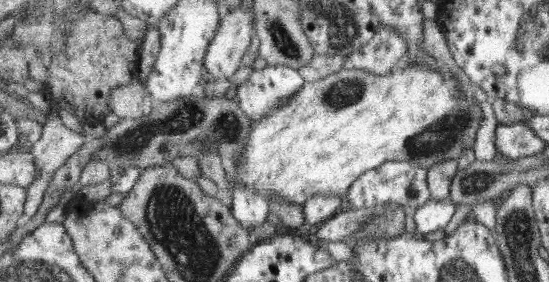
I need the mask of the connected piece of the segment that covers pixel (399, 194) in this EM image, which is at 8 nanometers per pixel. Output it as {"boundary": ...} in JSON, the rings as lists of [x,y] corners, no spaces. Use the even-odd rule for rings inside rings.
{"boundary":[[[387,161],[376,169],[371,169],[361,175],[348,190],[347,197],[353,209],[380,207],[396,202],[406,206],[407,210],[422,207],[431,197],[428,175],[429,169],[414,165],[409,161]]]}

